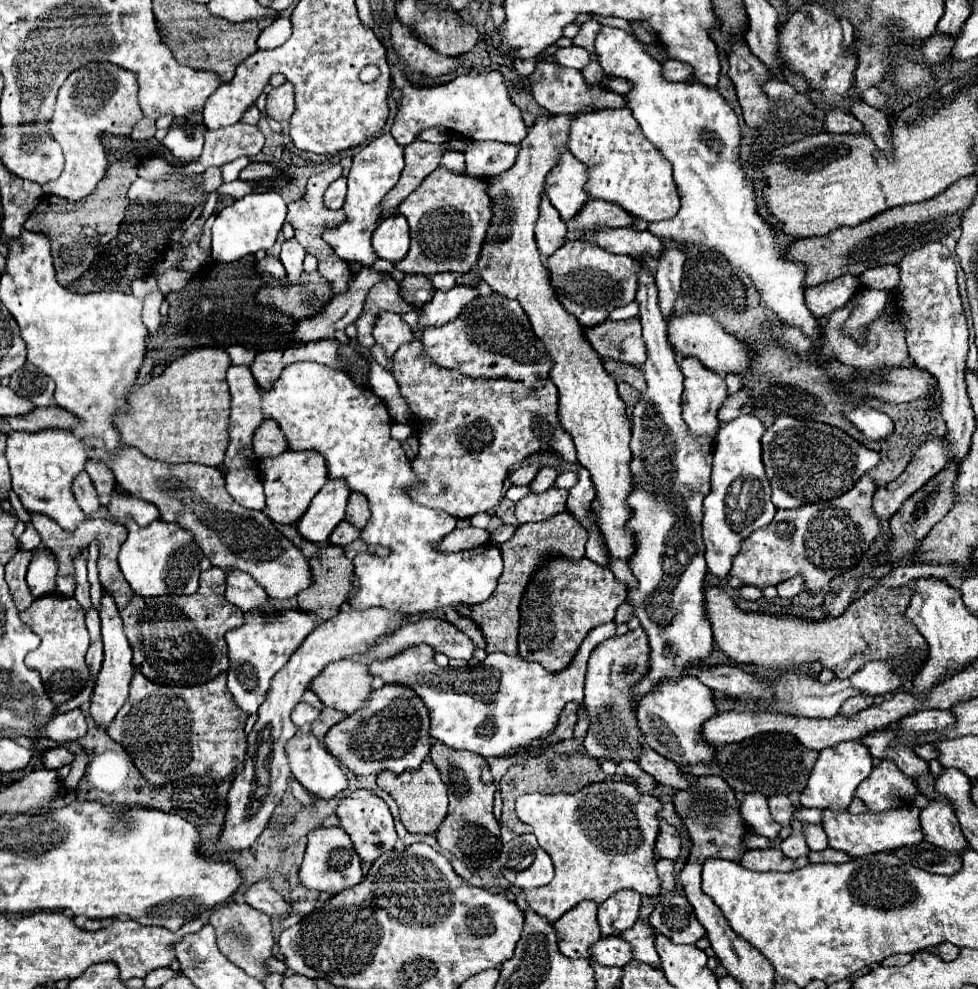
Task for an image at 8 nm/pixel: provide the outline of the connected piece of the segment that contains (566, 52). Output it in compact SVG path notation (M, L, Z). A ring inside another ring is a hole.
M571 45L565 49L557 49L553 53L555 63L559 63L561 67L575 67L575 69L583 69L589 63L589 53Z

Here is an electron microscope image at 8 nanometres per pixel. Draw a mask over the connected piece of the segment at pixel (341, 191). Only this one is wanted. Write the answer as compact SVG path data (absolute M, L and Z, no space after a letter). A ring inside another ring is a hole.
M341 176L331 183L329 189L325 191L325 207L327 207L327 209L338 210L341 209L344 204L347 179L342 178L346 177Z

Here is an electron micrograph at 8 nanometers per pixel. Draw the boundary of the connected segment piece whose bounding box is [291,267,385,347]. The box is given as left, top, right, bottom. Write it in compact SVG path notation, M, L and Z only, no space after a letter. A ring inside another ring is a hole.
M371 267L355 273L349 281L347 291L335 295L333 301L327 305L327 311L323 311L323 315L317 315L315 319L305 319L295 327L295 331L291 333L295 347L301 347L311 341L331 339L335 331L351 325L363 311L367 291L371 289L371 285L381 281L383 275L383 271Z

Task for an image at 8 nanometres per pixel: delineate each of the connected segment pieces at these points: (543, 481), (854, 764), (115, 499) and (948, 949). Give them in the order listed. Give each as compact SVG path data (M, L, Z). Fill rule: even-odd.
M543 467L543 469L537 473L537 477L531 481L531 485L529 485L531 493L543 493L543 491L547 491L549 487L553 487L557 475L559 475L559 473L557 473L555 469Z
M845 741L835 747L819 751L819 759L809 775L809 783L801 793L803 807L817 807L817 809L831 809L831 811L845 811L853 801L853 793L857 785L869 777L873 769L873 759L867 747L859 741Z
M113 491L107 509L121 525L127 525L127 521L133 519L137 525L147 527L151 521L159 519L159 511L151 503L137 497L121 497L119 491Z
M941 943L939 947L933 947L933 949L929 949L929 951L933 951L937 957L941 957L943 961L953 961L953 959L957 959L957 955L959 955L959 947L955 947L955 945L951 945L951 943Z

